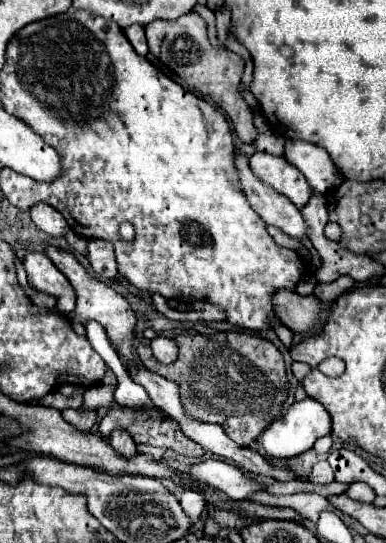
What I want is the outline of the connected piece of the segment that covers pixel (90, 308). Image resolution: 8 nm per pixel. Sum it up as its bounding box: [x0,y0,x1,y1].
[45,247,137,365]

